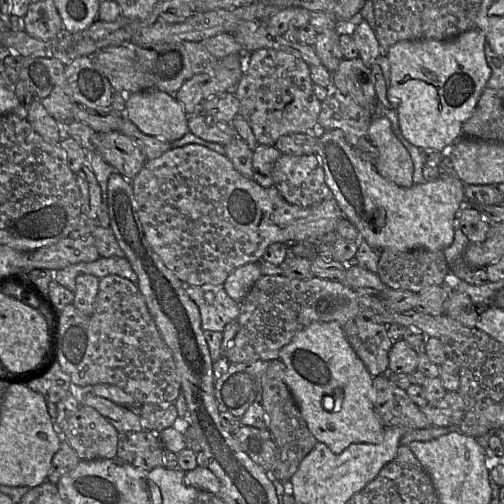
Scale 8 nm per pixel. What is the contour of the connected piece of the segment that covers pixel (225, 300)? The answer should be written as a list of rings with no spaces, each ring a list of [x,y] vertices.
[[[183,285],[188,296],[199,308],[203,330],[223,332],[229,322],[238,319],[240,303],[233,300],[223,286]]]

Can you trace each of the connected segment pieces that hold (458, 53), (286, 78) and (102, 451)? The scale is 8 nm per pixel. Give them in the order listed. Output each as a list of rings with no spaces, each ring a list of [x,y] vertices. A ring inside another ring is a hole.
[[[473,29],[449,40],[401,40],[387,50],[391,71],[391,108],[397,111],[402,135],[411,144],[426,151],[447,151],[463,137],[462,127],[471,117],[491,75],[485,42],[486,36],[479,29]]]
[[[260,49],[244,56],[244,72],[234,89],[239,101],[239,114],[252,129],[258,144],[274,146],[284,135],[313,133],[318,127],[321,101],[313,91],[310,66],[301,58],[275,49]]]
[[[80,406],[62,434],[80,461],[114,459],[119,432],[99,412]]]

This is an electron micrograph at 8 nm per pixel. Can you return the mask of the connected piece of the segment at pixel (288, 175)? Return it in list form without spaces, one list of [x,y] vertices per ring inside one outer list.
[[[282,154],[273,166],[272,178],[274,187],[293,205],[313,207],[334,198],[325,183],[324,169],[316,154]]]

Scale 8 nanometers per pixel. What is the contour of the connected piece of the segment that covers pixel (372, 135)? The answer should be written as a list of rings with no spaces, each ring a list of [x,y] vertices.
[[[384,115],[373,116],[368,139],[379,152],[376,170],[400,187],[412,187],[414,165],[411,156],[392,131],[390,120]]]

